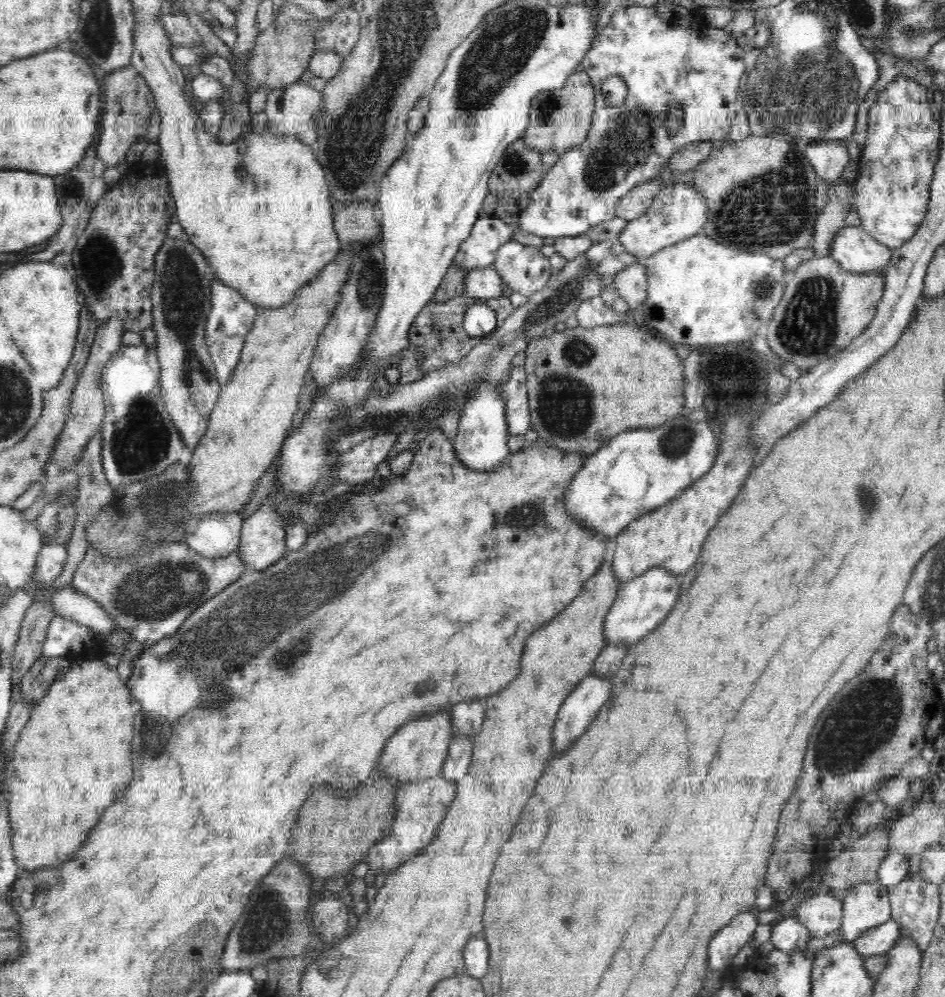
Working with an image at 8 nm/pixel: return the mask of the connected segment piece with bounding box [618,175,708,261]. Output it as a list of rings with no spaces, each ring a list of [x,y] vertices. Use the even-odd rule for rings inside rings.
[[[675,175],[669,181],[663,182],[663,187],[655,194],[652,204],[644,214],[628,221],[618,238],[626,251],[636,256],[638,260],[643,261],[667,246],[697,235],[705,226],[708,208],[700,193],[693,190],[691,183],[688,185],[678,182],[674,177]]]

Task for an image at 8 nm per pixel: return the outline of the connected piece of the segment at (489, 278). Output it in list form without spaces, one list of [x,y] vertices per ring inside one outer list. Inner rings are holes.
[[[493,264],[469,271],[465,278],[463,294],[478,301],[502,296],[501,276]]]

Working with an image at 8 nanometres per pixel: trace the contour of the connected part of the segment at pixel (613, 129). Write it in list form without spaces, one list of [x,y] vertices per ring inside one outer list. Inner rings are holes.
[[[628,6],[623,10],[618,10],[613,13],[610,23],[600,31],[600,36],[595,40],[592,48],[587,52],[582,60],[584,70],[589,74],[592,82],[592,87],[595,88],[595,109],[593,112],[593,123],[589,130],[588,136],[578,145],[568,148],[566,152],[560,155],[556,163],[548,169],[548,172],[543,176],[539,185],[531,192],[528,207],[523,211],[519,211],[516,226],[522,232],[536,234],[542,238],[557,239],[560,237],[577,237],[580,234],[586,233],[588,230],[597,226],[599,223],[610,220],[615,216],[615,208],[619,202],[627,196],[631,190],[650,180],[650,178],[657,177],[659,172],[667,166],[668,159],[676,154],[683,146],[691,142],[702,142],[702,140],[714,141],[718,144],[724,143],[726,136],[732,126],[735,114],[743,108],[742,100],[739,96],[739,86],[742,75],[745,72],[745,62],[743,59],[744,49],[738,45],[735,38],[726,33],[724,29],[712,28],[705,25],[702,17],[694,15],[689,21],[683,21],[675,15],[670,21],[660,18],[662,15],[657,12],[656,8],[646,8],[646,6]],[[612,75],[622,77],[628,86],[628,96],[625,98],[624,104],[619,108],[612,107],[604,101],[604,94],[601,92],[603,82]],[[672,103],[678,103],[680,109],[684,111],[682,114],[682,126],[678,132],[668,132],[663,125],[663,112]]]

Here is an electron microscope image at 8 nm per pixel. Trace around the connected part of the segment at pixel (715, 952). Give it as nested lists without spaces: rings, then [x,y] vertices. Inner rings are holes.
[[[744,912],[732,918],[732,922],[722,928],[710,942],[708,948],[708,964],[710,971],[722,972],[732,962],[732,958],[746,946],[748,943],[753,943],[754,934],[759,923],[757,916]]]

